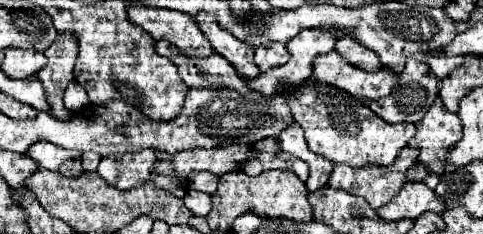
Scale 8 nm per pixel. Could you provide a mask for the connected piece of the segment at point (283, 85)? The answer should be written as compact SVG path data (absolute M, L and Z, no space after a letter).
M309 28L309 30L303 30L299 36L295 36L295 40L289 40L285 46L287 46L287 52L289 52L289 62L285 66L279 66L279 68L273 68L269 72L261 72L261 76L253 78L253 80L245 80L247 88L253 90L253 92L259 92L263 96L273 96L275 92L281 92L281 90L289 90L289 88L299 88L305 84L307 76L311 76L311 60L317 56L317 54L327 54L335 48L335 42L339 40L339 32L337 30L323 30L323 28Z

